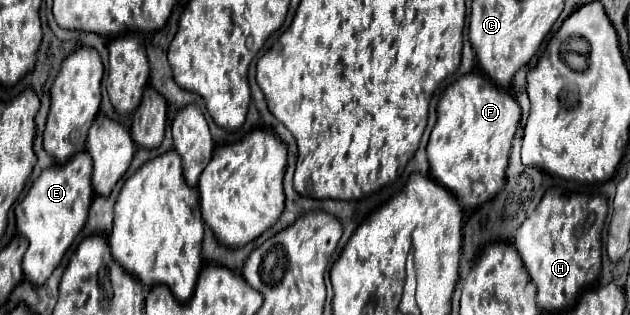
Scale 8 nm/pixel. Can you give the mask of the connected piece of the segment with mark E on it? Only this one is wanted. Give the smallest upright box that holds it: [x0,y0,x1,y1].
[17,152,93,284]

